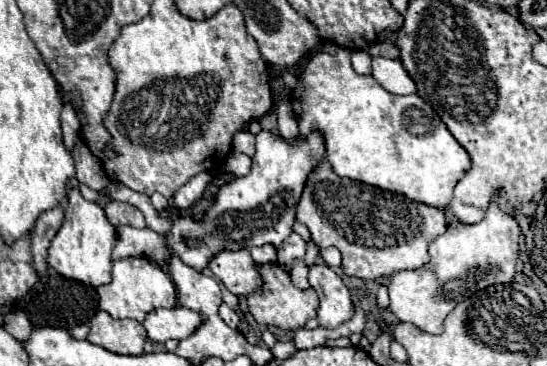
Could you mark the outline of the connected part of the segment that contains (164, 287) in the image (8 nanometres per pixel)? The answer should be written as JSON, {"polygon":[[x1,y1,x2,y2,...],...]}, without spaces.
{"polygon":[[147,258,115,260,111,284,99,286,97,294,99,294,99,308,119,320,131,318,141,322,153,308,175,308,177,304,175,284,171,282,169,274,161,266,149,262]]}

